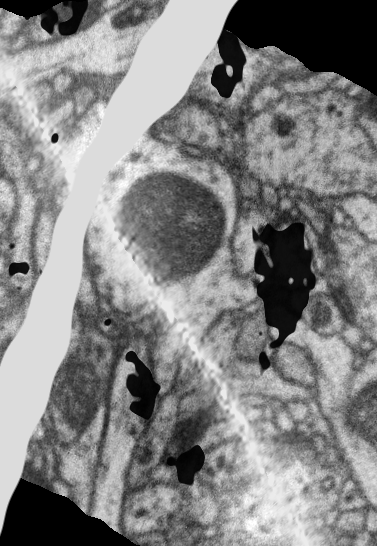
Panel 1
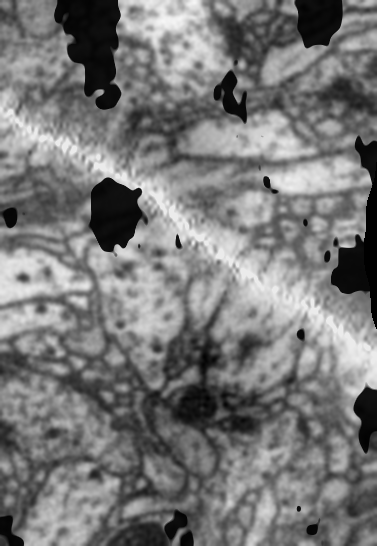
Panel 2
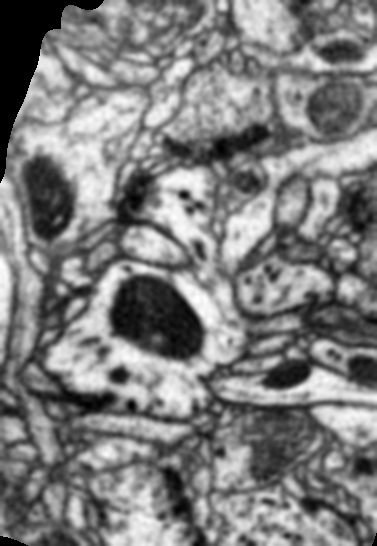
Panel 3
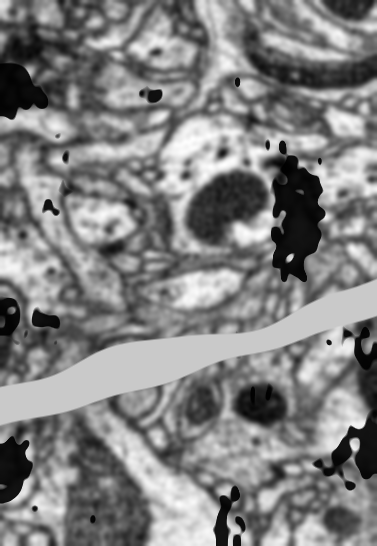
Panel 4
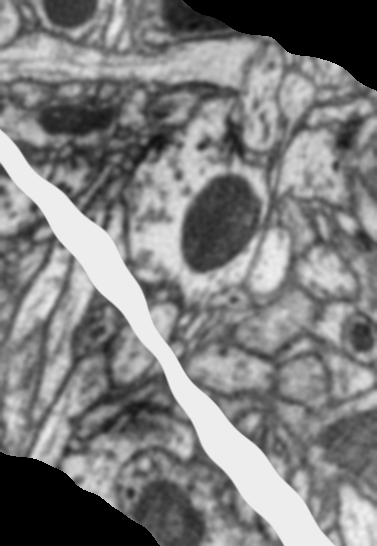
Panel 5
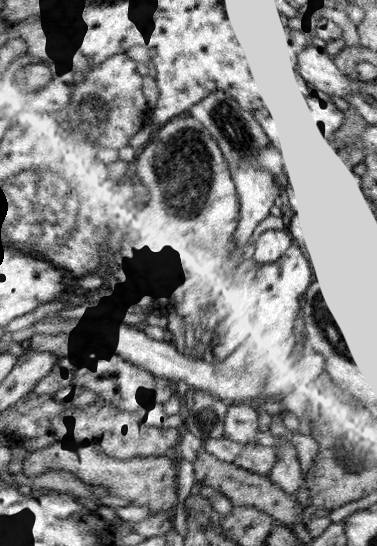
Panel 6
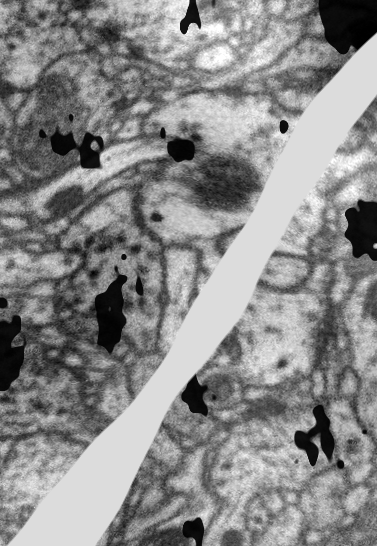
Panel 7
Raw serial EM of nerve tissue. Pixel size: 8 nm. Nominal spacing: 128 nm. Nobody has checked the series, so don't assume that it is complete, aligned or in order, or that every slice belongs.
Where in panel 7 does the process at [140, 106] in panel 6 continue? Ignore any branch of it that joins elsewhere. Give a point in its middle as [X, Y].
[71, 106]

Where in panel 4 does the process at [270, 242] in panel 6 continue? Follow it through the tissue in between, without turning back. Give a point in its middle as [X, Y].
[196, 290]

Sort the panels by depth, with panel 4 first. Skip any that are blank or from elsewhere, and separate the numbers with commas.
4, 5, 1, 3, 7, 2, 6

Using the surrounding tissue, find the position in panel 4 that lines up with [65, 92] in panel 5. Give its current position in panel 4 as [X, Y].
[254, 6]

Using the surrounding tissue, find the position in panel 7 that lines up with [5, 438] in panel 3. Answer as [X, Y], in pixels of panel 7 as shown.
[303, 24]

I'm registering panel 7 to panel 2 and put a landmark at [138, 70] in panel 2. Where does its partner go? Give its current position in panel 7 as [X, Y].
[125, 61]

